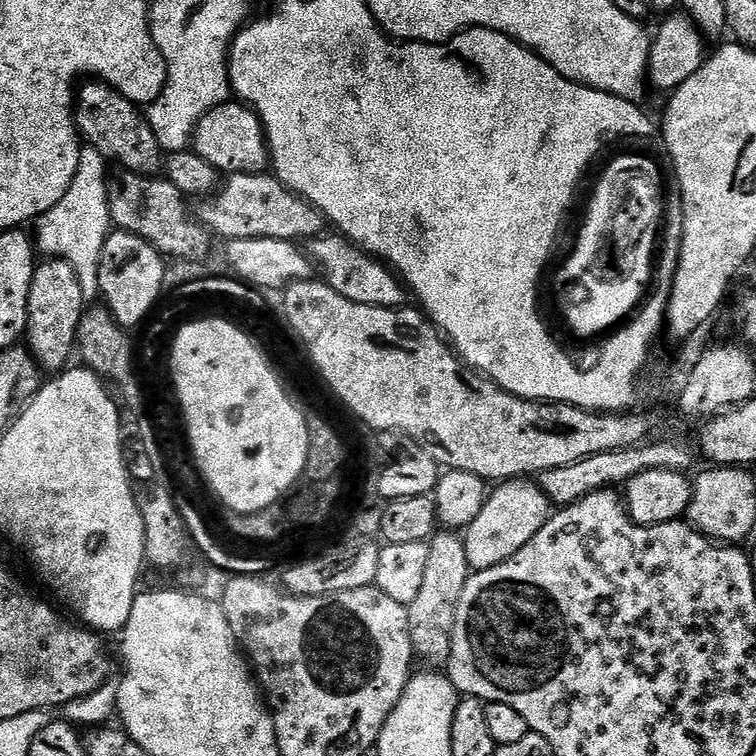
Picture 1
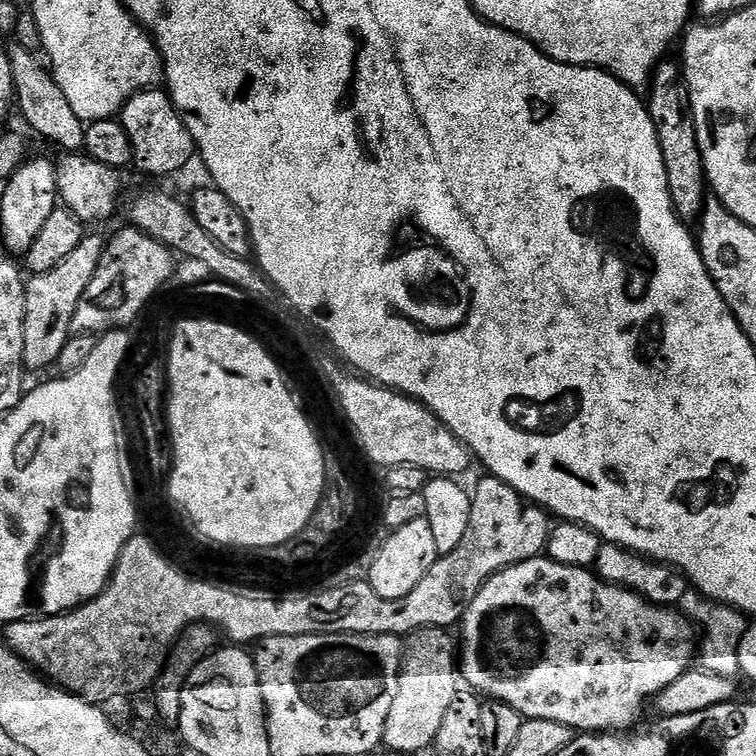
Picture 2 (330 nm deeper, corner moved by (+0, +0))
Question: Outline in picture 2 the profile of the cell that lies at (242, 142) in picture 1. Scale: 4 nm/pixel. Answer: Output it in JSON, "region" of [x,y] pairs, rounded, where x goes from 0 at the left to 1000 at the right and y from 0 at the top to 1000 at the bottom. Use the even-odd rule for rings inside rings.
{"region":[[[192,119],[164,136],[156,149],[172,183],[175,209],[179,221],[185,221],[196,233],[228,233],[238,228],[257,212],[259,190],[251,172],[246,172],[243,159],[228,139],[228,130],[217,119]]]}

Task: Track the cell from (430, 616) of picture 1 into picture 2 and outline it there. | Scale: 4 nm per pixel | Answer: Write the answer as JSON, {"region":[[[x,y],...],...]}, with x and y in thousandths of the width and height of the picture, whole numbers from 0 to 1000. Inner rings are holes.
{"region":[[[560,831],[538,843],[534,858],[534,877],[529,881],[526,897],[526,918],[521,923],[521,934],[516,934],[516,944],[511,950],[508,962],[509,991],[519,995],[556,995],[560,989],[570,991],[577,981],[577,972],[585,962],[585,948],[595,929],[601,929],[606,914],[606,862],[601,856],[601,847],[585,831]]]}

